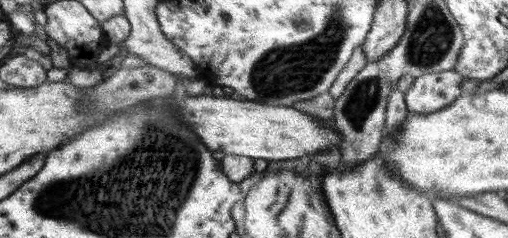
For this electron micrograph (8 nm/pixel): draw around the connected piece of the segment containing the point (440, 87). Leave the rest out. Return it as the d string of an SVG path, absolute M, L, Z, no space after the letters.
M450 69L448 71L439 71L438 73L430 73L416 77L412 87L405 92L405 104L408 111L412 113L434 113L439 109L451 105L462 94L461 83L467 79L465 75Z

